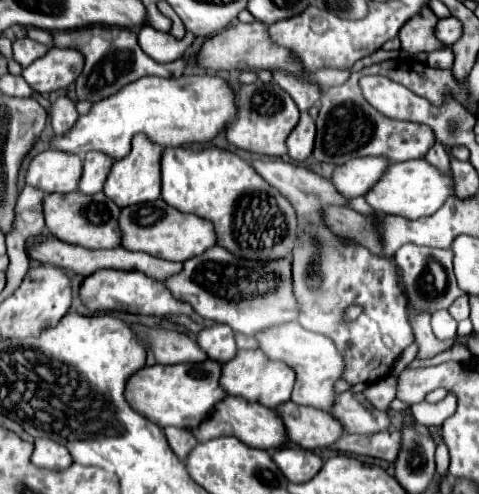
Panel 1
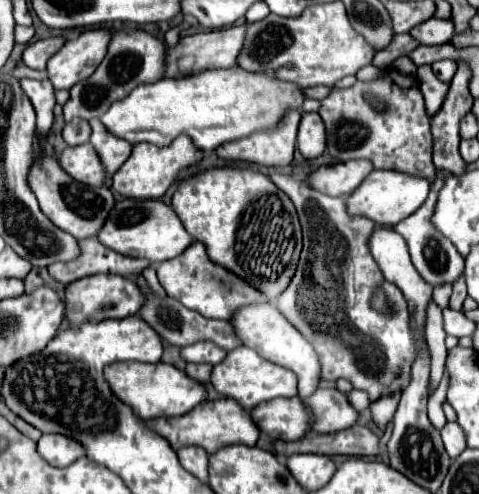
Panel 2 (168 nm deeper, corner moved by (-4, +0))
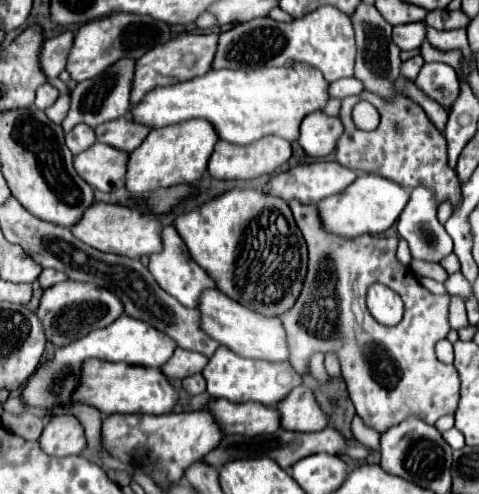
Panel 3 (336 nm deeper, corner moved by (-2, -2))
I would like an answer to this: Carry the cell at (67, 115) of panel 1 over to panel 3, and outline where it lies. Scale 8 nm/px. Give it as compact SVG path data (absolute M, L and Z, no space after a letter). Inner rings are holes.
M77 124L71 132L67 132L65 138L67 138L67 148L73 154L79 154L79 152L87 150L95 142L95 132L87 124Z

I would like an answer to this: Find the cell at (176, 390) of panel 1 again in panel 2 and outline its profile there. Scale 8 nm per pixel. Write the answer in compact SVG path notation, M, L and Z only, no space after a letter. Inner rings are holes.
M113 362L105 368L105 380L111 392L143 420L183 416L201 404L207 396L205 386L193 382L185 372L171 364L145 364L145 362Z

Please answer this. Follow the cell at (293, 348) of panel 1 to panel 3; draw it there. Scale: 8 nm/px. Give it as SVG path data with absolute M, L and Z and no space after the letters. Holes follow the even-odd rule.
M205 290L199 300L201 326L203 330L217 342L231 348L235 354L243 358L267 360L267 362L289 362L289 346L283 324L279 318L267 318L263 314L255 314L241 306L239 302L227 298L219 290Z

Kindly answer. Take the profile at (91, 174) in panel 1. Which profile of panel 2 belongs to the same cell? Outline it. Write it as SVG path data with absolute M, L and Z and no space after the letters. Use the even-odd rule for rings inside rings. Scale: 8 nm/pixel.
M97 118L89 120L89 124L91 124L91 128L93 128L91 144L95 146L97 154L101 156L101 162L103 162L105 172L107 172L107 186L111 186L111 176L113 176L113 174L117 172L117 168L129 158L133 144L129 144L127 140L117 138L117 136L113 136L111 132L107 132L105 126L103 126Z

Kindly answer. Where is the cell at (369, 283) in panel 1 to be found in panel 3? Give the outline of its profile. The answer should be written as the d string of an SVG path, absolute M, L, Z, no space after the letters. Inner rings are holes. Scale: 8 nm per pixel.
M291 200L289 206L309 250L303 290L295 306L281 316L287 330L291 366L305 376L313 354L333 352L341 362L347 392L359 418L381 434L409 414L421 416L427 424L435 424L443 414L453 414L459 400L459 376L455 366L445 366L435 356L435 344L445 340L451 330L447 320L449 296L433 296L415 280L411 268L397 262L397 238L379 240L371 234L343 238L329 234L315 204L305 206L299 200ZM373 282L381 282L401 296L405 316L397 326L381 326L369 314L365 292Z

